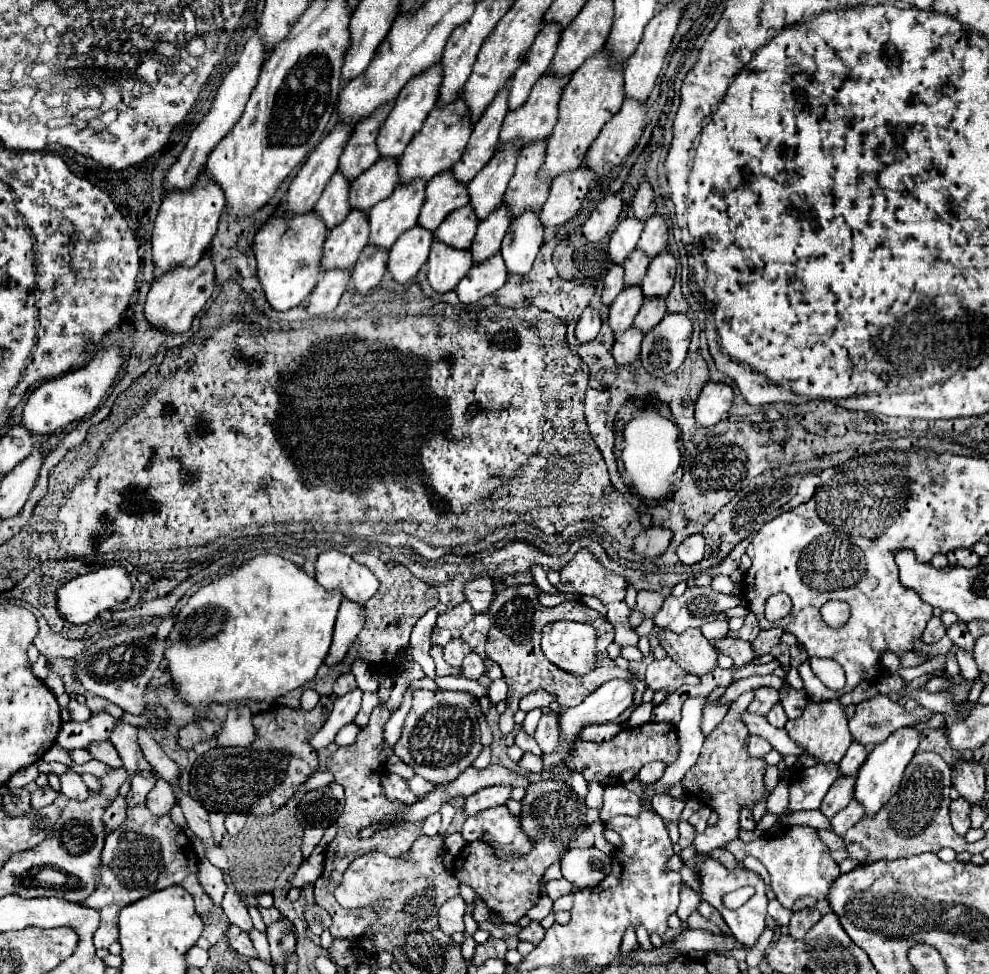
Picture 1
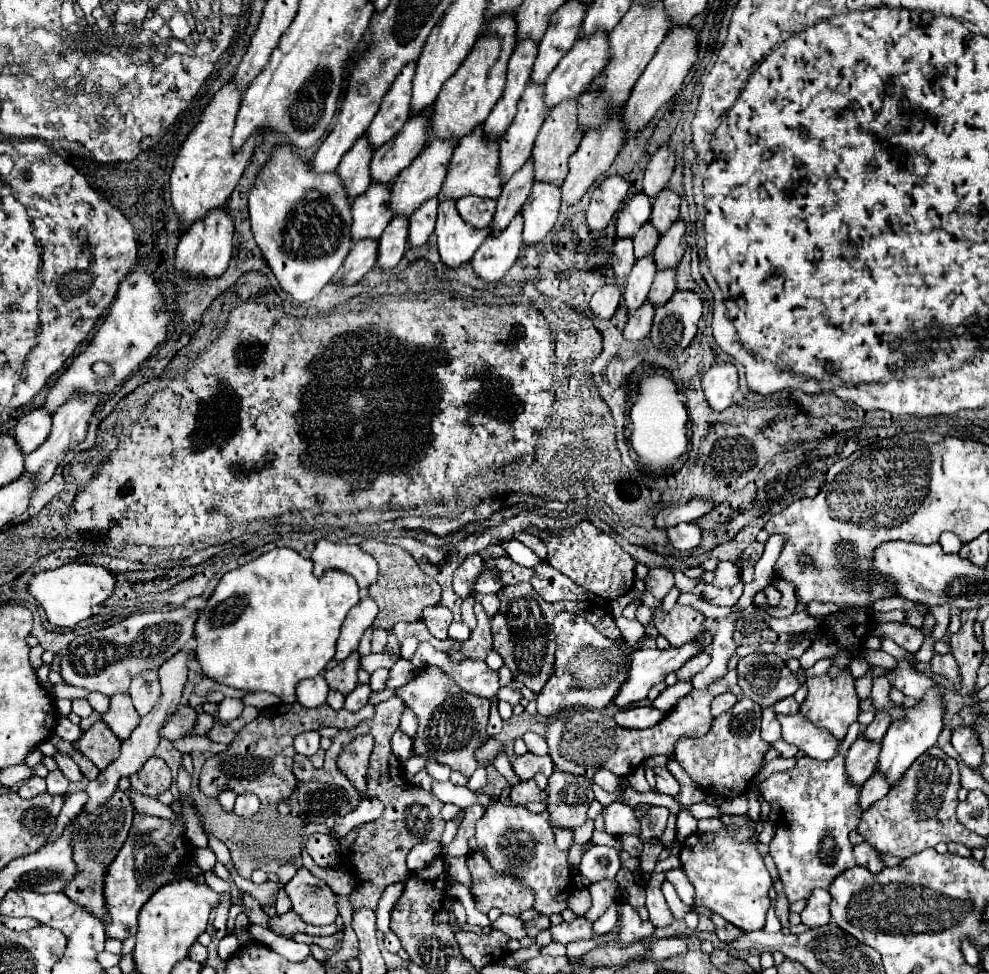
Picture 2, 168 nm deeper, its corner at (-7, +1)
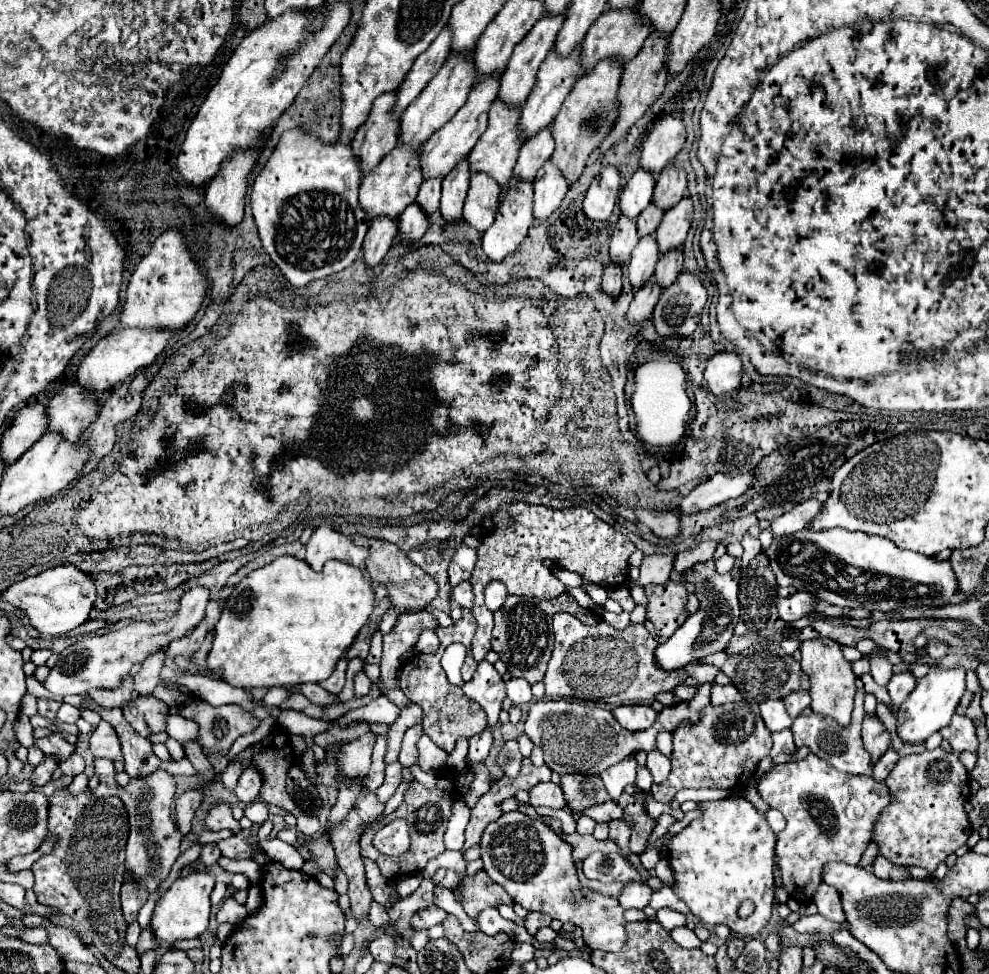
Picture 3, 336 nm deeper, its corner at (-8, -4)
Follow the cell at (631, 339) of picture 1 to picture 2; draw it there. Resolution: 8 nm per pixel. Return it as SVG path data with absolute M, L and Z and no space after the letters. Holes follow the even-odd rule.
M645 300L641 304L641 308L637 308L637 312L633 312L629 316L627 326L623 330L623 336L629 342L637 342L637 340L643 340L645 336L649 336L651 322L653 322L653 314L655 314L655 306L649 300Z

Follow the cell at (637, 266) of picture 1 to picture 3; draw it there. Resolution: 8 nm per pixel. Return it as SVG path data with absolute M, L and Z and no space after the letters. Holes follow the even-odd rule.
M650 205L648 209L644 209L644 213L640 213L640 217L636 219L636 225L638 225L638 237L648 237L648 235L654 235L660 221L662 221L662 211L656 209L656 205Z

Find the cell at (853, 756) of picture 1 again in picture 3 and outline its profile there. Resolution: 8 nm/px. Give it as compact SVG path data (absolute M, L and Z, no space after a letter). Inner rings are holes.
M898 673L890 679L888 683L888 693L890 693L890 711L896 713L904 699L912 693L916 687L916 677L912 673Z

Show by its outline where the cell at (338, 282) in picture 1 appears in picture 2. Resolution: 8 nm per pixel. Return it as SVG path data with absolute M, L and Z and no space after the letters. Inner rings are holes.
M359 240L353 244L341 270L345 284L355 284L375 266L375 244L377 240Z

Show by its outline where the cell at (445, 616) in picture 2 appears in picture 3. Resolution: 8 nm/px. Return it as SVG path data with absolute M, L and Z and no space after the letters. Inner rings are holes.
M428 611L418 613L404 613L398 617L394 629L384 635L384 653L382 653L382 669L394 671L400 667L400 655L408 649L412 649L420 633L424 629L438 629L438 621Z

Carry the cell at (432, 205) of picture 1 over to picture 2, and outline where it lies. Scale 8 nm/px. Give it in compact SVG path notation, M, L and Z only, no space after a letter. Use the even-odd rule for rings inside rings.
M483 126L475 128L467 140L459 140L459 146L453 152L453 160L447 172L447 178L443 182L443 188L439 192L439 200L447 198L461 198L465 194L475 194L483 198L499 198L499 192L503 190L503 182L499 180L499 144L483 144Z

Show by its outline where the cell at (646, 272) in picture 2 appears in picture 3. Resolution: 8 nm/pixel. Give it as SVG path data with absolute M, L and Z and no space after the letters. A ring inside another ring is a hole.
M654 237L640 239L636 249L632 251L632 261L628 265L628 279L634 289L640 289L650 281L658 259L660 259L660 253L658 253L656 239Z

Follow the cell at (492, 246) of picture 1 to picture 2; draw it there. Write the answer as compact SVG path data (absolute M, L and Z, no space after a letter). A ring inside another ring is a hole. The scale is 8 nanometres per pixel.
M529 158L527 164L523 164L523 168L519 168L519 172L511 176L511 180L507 180L503 194L497 200L497 212L493 216L493 228L491 228L493 234L499 234L503 228L507 228L507 224L513 220L519 208L523 208L533 182L535 182L535 174L531 168L531 158Z

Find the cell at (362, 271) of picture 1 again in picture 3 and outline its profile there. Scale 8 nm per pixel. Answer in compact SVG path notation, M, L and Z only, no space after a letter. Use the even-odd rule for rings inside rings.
M412 203L404 213L398 217L398 237L402 243L412 245L416 243L428 229L428 221L424 221L424 213L416 209L416 203Z

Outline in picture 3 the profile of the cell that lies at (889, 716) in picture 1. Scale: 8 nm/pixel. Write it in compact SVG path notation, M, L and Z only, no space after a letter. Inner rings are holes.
M878 649L876 653L872 653L870 657L870 667L872 667L872 677L874 677L874 681L878 683L878 685L882 685L882 687L886 687L888 685L888 681L890 681L890 677L892 677L892 665L886 661L886 659L882 659L882 651L884 649Z

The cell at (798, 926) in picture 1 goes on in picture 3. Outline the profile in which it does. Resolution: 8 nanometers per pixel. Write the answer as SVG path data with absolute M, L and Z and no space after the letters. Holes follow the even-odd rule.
M826 883L820 885L820 891L814 893L814 903L816 903L818 913L822 917L826 917L830 921L836 921L836 923L844 923L846 921L842 905L840 905L840 895L830 885L826 885Z

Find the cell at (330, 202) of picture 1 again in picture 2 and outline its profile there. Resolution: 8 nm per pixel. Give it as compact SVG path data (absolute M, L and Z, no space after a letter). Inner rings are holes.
M363 134L361 138L357 138L357 142L351 146L351 150L343 156L337 174L343 178L343 184L349 192L349 198L353 200L355 196L359 196L361 192L365 192L371 184L371 156L373 156L375 148L371 148L371 144L367 144L367 134Z

